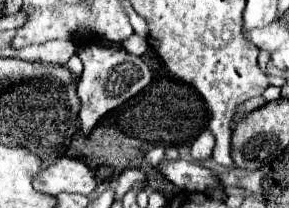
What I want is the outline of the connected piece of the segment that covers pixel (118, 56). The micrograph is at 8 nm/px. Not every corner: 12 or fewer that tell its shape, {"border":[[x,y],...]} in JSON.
{"border":[[83,45],[83,135],[151,83],[141,57]]}

